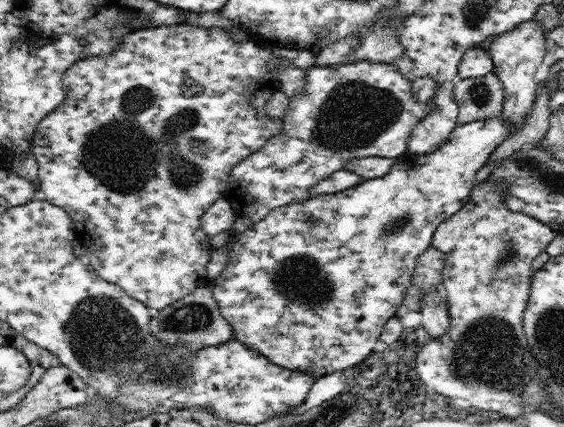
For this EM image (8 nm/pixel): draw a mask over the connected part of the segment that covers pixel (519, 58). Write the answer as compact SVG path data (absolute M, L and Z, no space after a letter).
M534 18L528 22L522 22L510 32L498 35L496 40L487 46L494 63L493 71L501 80L504 90L504 106L500 116L504 121L510 121L514 125L514 135L523 128L538 95L536 88L538 83L534 81L534 73L544 58L546 32Z

